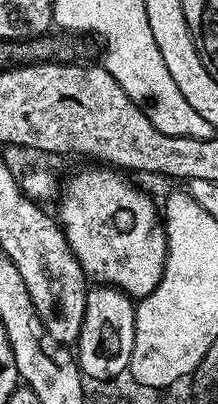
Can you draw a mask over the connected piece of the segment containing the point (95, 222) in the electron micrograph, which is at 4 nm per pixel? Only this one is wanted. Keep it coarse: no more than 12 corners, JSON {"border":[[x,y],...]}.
{"border":[[83,169],[57,220],[92,282],[149,296],[160,210],[122,172]]}

